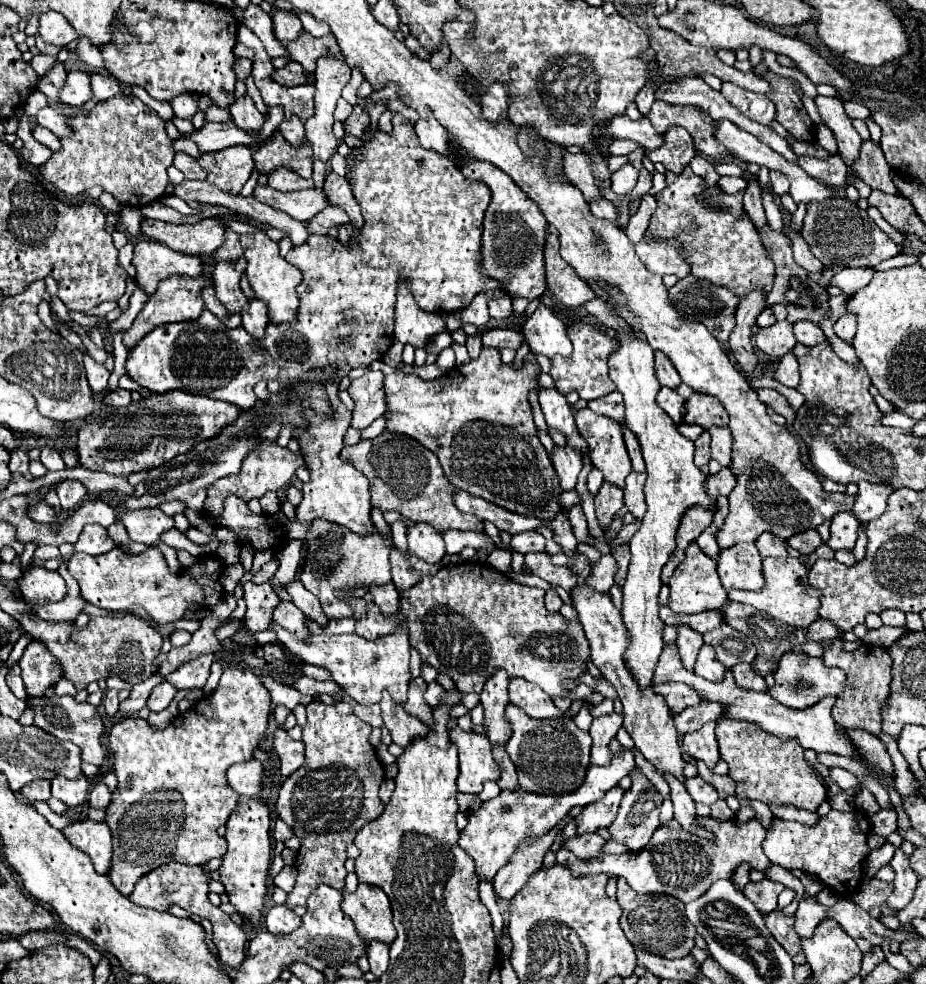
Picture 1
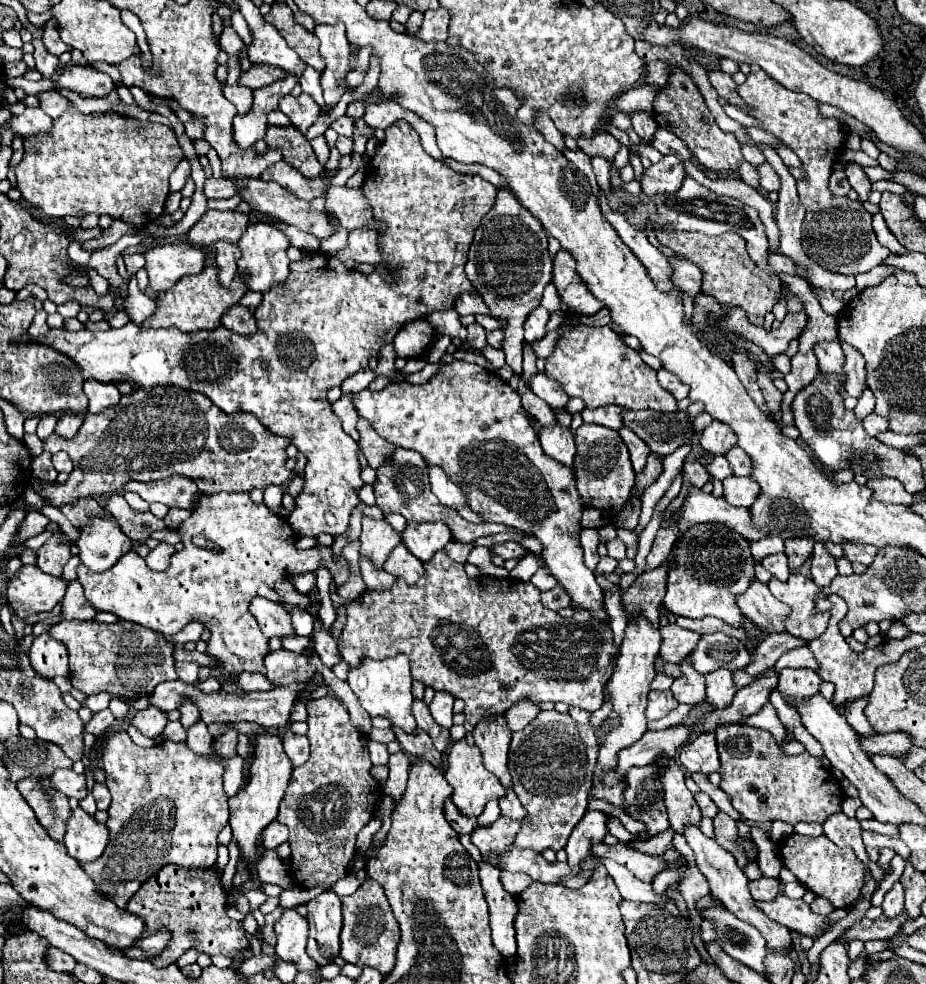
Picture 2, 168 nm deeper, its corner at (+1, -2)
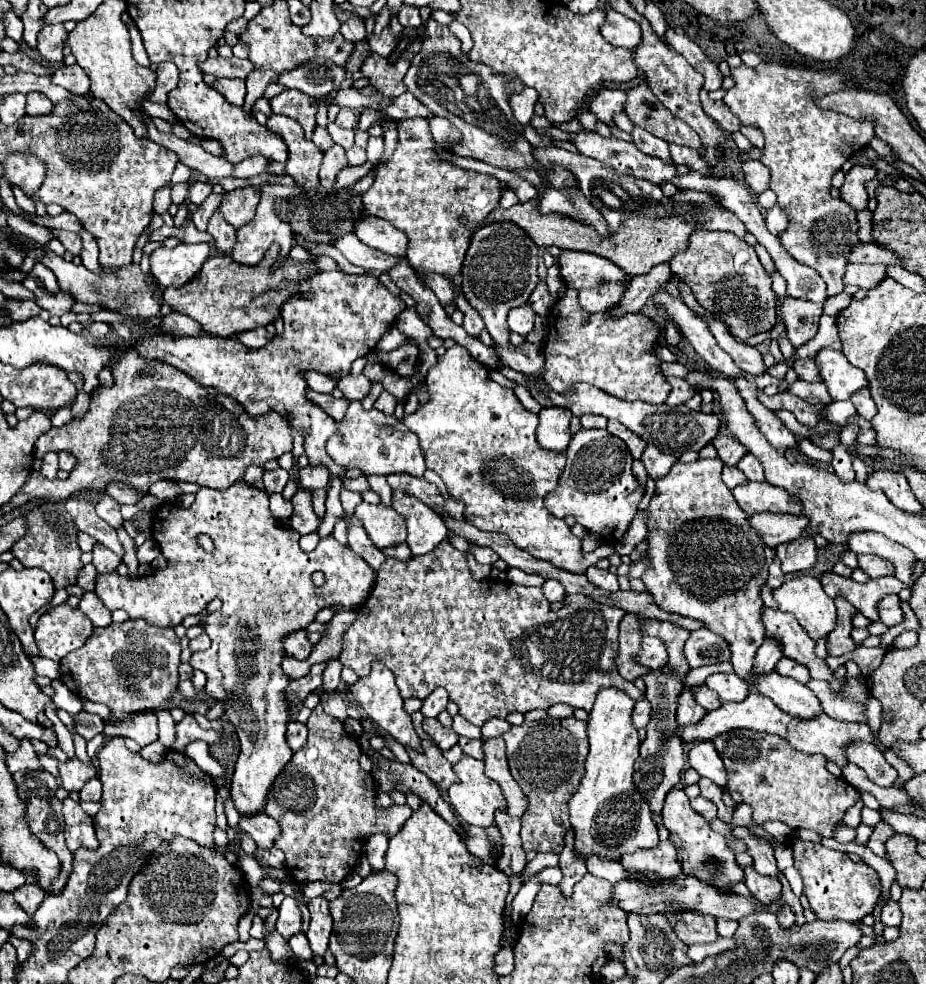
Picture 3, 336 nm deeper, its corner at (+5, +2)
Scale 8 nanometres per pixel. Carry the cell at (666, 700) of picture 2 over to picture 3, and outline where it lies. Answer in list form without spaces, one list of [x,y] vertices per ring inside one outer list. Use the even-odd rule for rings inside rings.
[[[643,696],[641,700],[637,700],[637,706],[635,706],[635,710],[633,710],[633,722],[635,722],[639,728],[647,726],[647,722],[649,722],[649,718],[651,718],[651,712],[653,712],[653,706],[651,706],[651,702]]]

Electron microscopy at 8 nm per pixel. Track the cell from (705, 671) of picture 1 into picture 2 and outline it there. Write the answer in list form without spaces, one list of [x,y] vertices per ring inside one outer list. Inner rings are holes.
[[[715,670],[709,676],[705,676],[707,680],[707,702],[715,708],[721,710],[725,706],[729,706],[729,702],[733,700],[737,688],[733,682],[733,676],[729,670]]]

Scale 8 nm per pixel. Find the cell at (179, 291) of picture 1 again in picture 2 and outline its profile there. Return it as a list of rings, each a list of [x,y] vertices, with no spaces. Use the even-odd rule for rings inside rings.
[[[209,266],[209,268],[203,268],[199,274],[193,274],[193,276],[185,276],[181,278],[173,290],[167,290],[163,294],[159,294],[157,298],[157,312],[147,318],[143,322],[143,328],[179,328],[181,332],[197,332],[197,330],[215,330],[219,324],[221,324],[221,318],[223,314],[231,308],[231,306],[237,306],[239,300],[243,298],[243,294],[249,290],[247,282],[245,282],[245,272],[237,272],[237,278],[233,278],[231,286],[221,286],[219,284],[219,278],[217,278],[217,266]]]

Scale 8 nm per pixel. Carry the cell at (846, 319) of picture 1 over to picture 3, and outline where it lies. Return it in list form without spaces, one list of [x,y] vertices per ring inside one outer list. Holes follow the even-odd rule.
[[[867,386],[861,388],[861,390],[857,390],[857,392],[851,396],[851,400],[853,400],[853,404],[855,404],[855,408],[857,408],[857,414],[859,414],[861,418],[867,418],[867,420],[873,418],[873,414],[875,414],[877,408],[875,408],[875,402],[873,402]]]

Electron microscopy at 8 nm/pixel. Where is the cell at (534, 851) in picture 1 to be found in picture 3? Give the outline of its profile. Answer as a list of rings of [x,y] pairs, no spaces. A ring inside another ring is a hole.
[[[543,718],[537,722],[525,720],[521,726],[513,726],[509,732],[503,734],[507,742],[507,760],[515,782],[527,796],[527,810],[523,812],[523,826],[521,826],[521,840],[523,842],[537,842],[539,852],[553,852],[559,854],[563,850],[563,836],[569,830],[569,798],[573,790],[577,790],[581,776],[585,774],[585,756],[589,752],[587,738],[585,738],[585,720],[571,718]]]

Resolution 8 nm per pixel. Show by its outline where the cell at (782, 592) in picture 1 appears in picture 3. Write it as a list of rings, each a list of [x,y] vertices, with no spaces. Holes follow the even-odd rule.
[[[789,578],[773,590],[773,598],[781,610],[795,614],[813,640],[825,638],[835,626],[835,602],[825,594],[819,578]]]

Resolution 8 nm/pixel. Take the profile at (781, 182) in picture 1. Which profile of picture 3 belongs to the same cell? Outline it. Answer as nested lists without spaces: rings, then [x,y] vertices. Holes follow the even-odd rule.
[[[745,160],[743,162],[743,178],[745,178],[745,184],[755,194],[761,194],[763,190],[769,188],[771,174],[769,174],[769,168],[765,164],[761,164],[761,160]]]

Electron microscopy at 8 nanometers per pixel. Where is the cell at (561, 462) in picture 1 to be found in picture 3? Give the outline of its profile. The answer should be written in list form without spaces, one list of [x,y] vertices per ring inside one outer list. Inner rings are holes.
[[[541,408],[539,426],[537,426],[537,442],[545,450],[565,452],[571,440],[569,420],[571,420],[571,412],[565,408]]]

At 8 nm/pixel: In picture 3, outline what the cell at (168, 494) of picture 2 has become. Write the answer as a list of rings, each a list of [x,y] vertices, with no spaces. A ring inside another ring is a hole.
[[[113,482],[105,488],[105,494],[115,498],[119,504],[137,504],[139,502],[139,492],[133,486],[125,486],[121,482]]]

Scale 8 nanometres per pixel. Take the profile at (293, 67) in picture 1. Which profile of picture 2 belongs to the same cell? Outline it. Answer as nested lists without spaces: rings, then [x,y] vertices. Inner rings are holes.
[[[251,66],[247,72],[241,72],[239,84],[247,86],[247,88],[261,88],[261,86],[269,86],[273,82],[277,82],[279,78],[285,78],[285,70],[277,68],[277,66]]]

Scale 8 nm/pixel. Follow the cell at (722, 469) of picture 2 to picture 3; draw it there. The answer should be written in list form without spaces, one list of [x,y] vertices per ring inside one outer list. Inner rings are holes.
[[[723,466],[723,482],[729,486],[729,488],[735,488],[735,486],[739,486],[739,484],[743,484],[743,482],[747,482],[747,478],[735,468],[735,466]]]

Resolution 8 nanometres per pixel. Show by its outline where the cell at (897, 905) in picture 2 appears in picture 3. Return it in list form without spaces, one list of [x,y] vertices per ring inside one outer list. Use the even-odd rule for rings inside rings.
[[[889,900],[883,910],[881,910],[881,922],[885,926],[899,926],[901,922],[901,910],[899,910],[899,904],[895,900]]]

